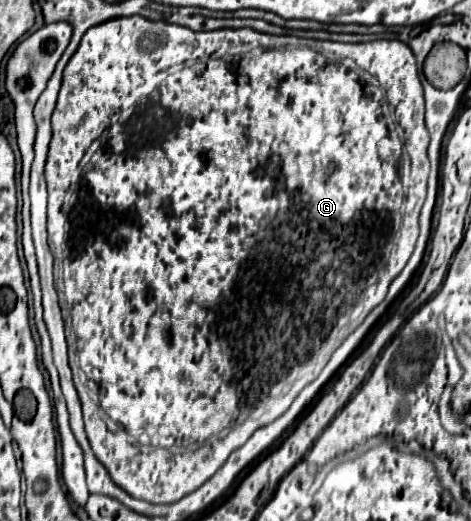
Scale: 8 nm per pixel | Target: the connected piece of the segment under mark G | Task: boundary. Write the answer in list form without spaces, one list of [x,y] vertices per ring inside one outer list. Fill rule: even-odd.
[[[126,16],[126,18],[116,18],[116,20],[108,20],[108,22],[104,22],[104,24],[98,24],[98,26],[94,26],[94,28],[90,28],[90,30],[88,30],[88,32],[86,32],[86,34],[84,34],[84,38],[82,38],[82,42],[80,42],[80,46],[78,46],[78,50],[76,50],[76,52],[74,52],[74,56],[72,56],[72,58],[70,58],[70,62],[68,62],[68,66],[66,66],[66,68],[64,68],[64,78],[62,78],[62,88],[60,88],[60,94],[58,94],[58,102],[56,102],[56,110],[54,110],[54,114],[52,114],[52,132],[54,132],[54,134],[52,134],[52,142],[50,142],[50,152],[48,152],[48,160],[46,160],[46,182],[48,182],[48,240],[50,240],[50,250],[52,250],[52,254],[54,254],[54,262],[56,262],[56,264],[54,264],[54,284],[55,284],[55,287],[56,287],[56,290],[57,290],[57,294],[58,294],[58,298],[59,298],[59,305],[60,305],[60,308],[61,308],[61,312],[62,312],[62,316],[63,316],[63,319],[64,319],[64,327],[65,327],[65,336],[66,336],[66,340],[67,340],[67,344],[68,344],[68,361],[69,361],[69,366],[70,366],[70,368],[72,368],[72,374],[74,374],[74,384],[76,384],[76,390],[78,390],[78,394],[80,394],[80,400],[82,400],[82,410],[84,410],[84,424],[86,424],[86,434],[88,434],[88,440],[90,440],[90,446],[92,446],[92,450],[94,450],[94,456],[96,456],[96,458],[98,458],[98,460],[100,460],[100,462],[102,462],[102,466],[104,466],[104,468],[106,468],[106,470],[108,470],[108,474],[110,474],[110,478],[112,478],[112,482],[114,482],[114,484],[116,484],[116,486],[120,486],[120,488],[122,488],[122,490],[124,490],[124,492],[126,492],[126,494],[130,494],[130,496],[132,496],[132,498],[138,498],[138,500],[146,500],[146,502],[150,502],[150,504],[174,504],[174,502],[178,502],[178,500],[180,500],[180,498],[184,498],[184,496],[186,496],[186,494],[190,494],[190,492],[194,492],[194,490],[198,490],[198,488],[200,488],[200,486],[202,486],[202,484],[204,484],[204,482],[206,482],[206,480],[208,480],[208,478],[212,478],[212,476],[214,476],[214,472],[216,472],[216,470],[218,470],[218,468],[220,468],[220,466],[222,466],[222,464],[224,464],[224,462],[226,462],[226,460],[228,460],[228,456],[230,456],[230,454],[232,454],[232,452],[234,452],[234,450],[236,450],[236,448],[240,448],[240,446],[242,446],[242,444],[246,444],[246,440],[248,440],[248,438],[250,438],[250,436],[252,436],[252,434],[254,434],[254,432],[256,432],[256,430],[258,430],[258,428],[262,428],[262,426],[268,426],[268,424],[270,424],[270,422],[274,422],[274,420],[276,420],[276,418],[278,418],[278,416],[282,416],[282,412],[284,412],[284,410],[288,410],[288,408],[290,408],[290,404],[292,404],[292,402],[294,402],[294,398],[296,398],[296,396],[298,396],[298,394],[300,394],[300,390],[302,390],[302,388],[304,388],[304,386],[306,386],[306,384],[310,384],[310,382],[312,382],[312,380],[314,380],[314,378],[316,378],[316,376],[318,376],[318,374],[320,374],[320,370],[322,370],[322,368],[324,368],[324,364],[326,364],[326,362],[328,362],[328,360],[330,360],[330,356],[332,356],[332,352],[334,352],[334,350],[336,350],[336,348],[338,348],[338,346],[340,346],[340,344],[342,344],[342,342],[344,342],[344,340],[346,340],[346,336],[348,336],[348,334],[352,334],[352,332],[354,332],[354,330],[352,330],[352,328],[354,328],[354,326],[356,326],[356,324],[360,324],[360,318],[362,318],[362,316],[366,316],[366,312],[368,312],[368,310],[372,310],[372,308],[374,308],[374,306],[376,306],[376,304],[378,304],[378,302],[380,302],[380,300],[384,300],[384,296],[386,296],[386,292],[388,292],[388,284],[390,284],[390,282],[392,282],[392,280],[394,280],[394,278],[396,278],[396,276],[398,276],[398,272],[400,272],[400,270],[402,270],[402,268],[404,268],[404,264],[406,264],[406,262],[408,262],[408,256],[412,256],[412,250],[414,250],[414,242],[416,242],[416,238],[418,238],[418,214],[420,214],[420,208],[422,208],[422,204],[424,204],[424,198],[426,198],[426,194],[427,194],[427,189],[426,189],[426,180],[428,180],[428,172],[430,172],[430,162],[428,162],[428,154],[426,154],[426,150],[428,150],[428,142],[430,142],[430,136],[428,136],[428,130],[426,130],[426,126],[425,126],[425,120],[424,120],[424,115],[425,115],[425,101],[424,101],[424,94],[423,94],[423,87],[422,87],[422,84],[421,84],[421,81],[420,81],[420,78],[418,78],[418,67],[417,67],[417,64],[416,64],[416,58],[415,58],[415,56],[412,56],[412,50],[410,50],[410,48],[408,48],[408,44],[404,44],[404,42],[400,42],[400,40],[389,40],[389,39],[383,39],[383,38],[381,38],[381,39],[376,39],[376,40],[374,40],[374,42],[364,42],[364,44],[340,44],[340,42],[322,42],[322,40],[304,40],[304,38],[296,38],[296,36],[272,36],[272,34],[262,34],[262,32],[256,32],[256,30],[252,30],[252,28],[242,28],[242,30],[216,30],[216,32],[192,32],[192,30],[188,30],[188,28],[184,28],[184,26],[178,26],[178,24],[168,24],[168,22],[150,22],[150,20],[146,20],[146,18],[142,18],[142,16]],[[119,112],[122,112],[122,114],[120,114],[120,120],[118,120],[118,122],[116,122],[116,124],[114,124],[114,126],[112,126],[112,124],[111,124],[111,122],[110,122],[110,126],[108,126],[108,120],[110,120],[110,118],[112,118],[112,116],[114,116],[114,114],[117,114],[117,113],[119,113]],[[64,222],[66,222],[66,224],[67,224],[67,225],[66,225],[66,228],[67,228],[67,229],[66,229],[66,242],[68,242],[68,256],[66,256],[66,258],[64,258],[64,259],[63,259],[63,261],[62,261],[62,267],[61,267],[61,268],[62,268],[62,274],[63,274],[63,281],[62,281],[62,280],[60,280],[60,260],[62,260],[62,250],[60,250],[60,246],[62,246],[62,232],[64,232]],[[110,422],[116,422],[116,430],[114,430],[114,428],[110,428]]]

